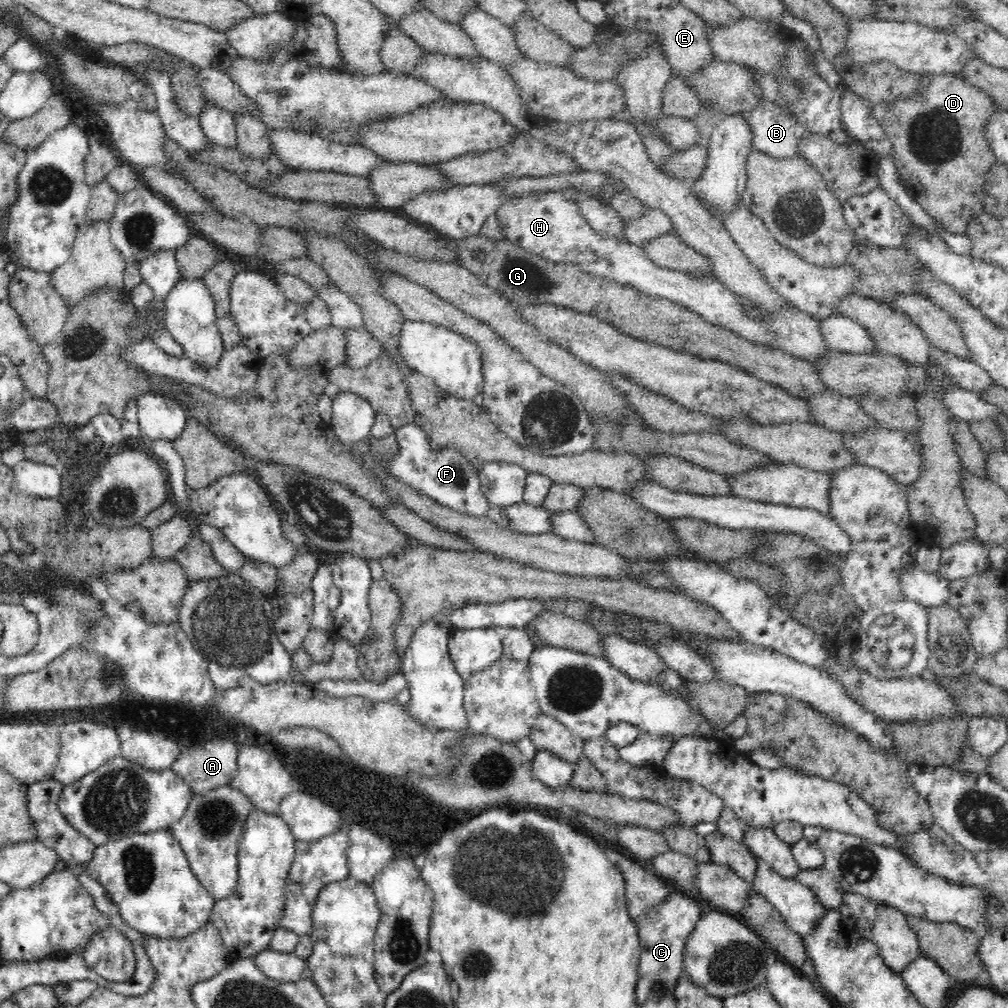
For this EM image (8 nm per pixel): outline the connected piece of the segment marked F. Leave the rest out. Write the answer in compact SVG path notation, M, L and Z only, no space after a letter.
M415 423L399 427L397 438L397 455L393 459L384 459L381 466L392 476L411 486L424 496L459 512L470 516L488 514L491 504L482 492L478 470L454 447L436 449L431 446L425 431Z

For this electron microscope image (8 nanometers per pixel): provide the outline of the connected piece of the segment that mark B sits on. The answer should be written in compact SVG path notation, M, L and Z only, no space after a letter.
M763 98L750 112L738 113L752 129L753 148L778 160L799 156L800 140L812 134L796 117L768 99Z

